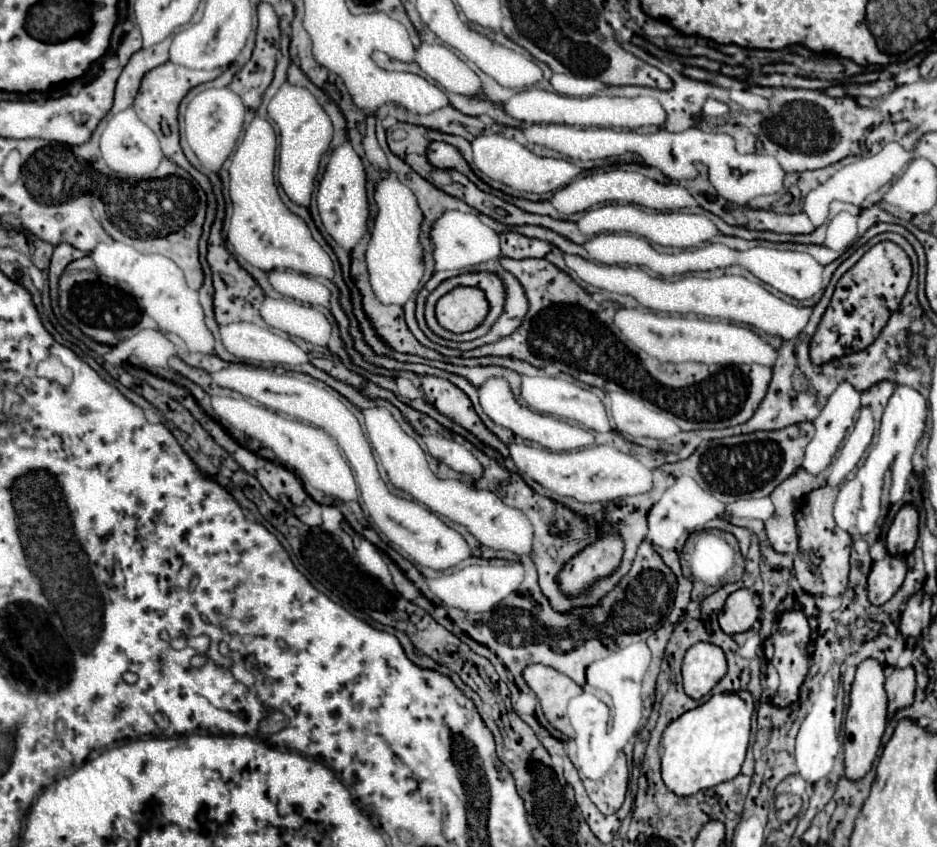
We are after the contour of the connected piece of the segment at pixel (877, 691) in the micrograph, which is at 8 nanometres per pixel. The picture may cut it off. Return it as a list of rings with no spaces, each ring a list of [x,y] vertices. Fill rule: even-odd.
[[[866,658],[858,664],[856,676],[850,690],[850,708],[846,712],[846,734],[844,734],[844,756],[846,756],[846,776],[862,778],[872,768],[876,752],[882,742],[882,734],[888,718],[888,698],[884,690],[884,666],[876,658]]]

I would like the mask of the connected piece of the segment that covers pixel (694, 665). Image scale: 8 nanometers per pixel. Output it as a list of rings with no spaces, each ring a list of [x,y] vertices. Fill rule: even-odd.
[[[698,642],[688,648],[682,662],[684,690],[690,698],[702,698],[726,674],[726,654],[720,646]]]

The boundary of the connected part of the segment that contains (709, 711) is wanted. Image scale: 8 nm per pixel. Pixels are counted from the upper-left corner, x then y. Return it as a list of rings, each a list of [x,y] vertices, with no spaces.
[[[748,690],[740,692],[722,692],[714,694],[706,704],[684,712],[680,718],[672,720],[662,734],[662,780],[668,790],[676,796],[692,796],[698,790],[718,786],[720,782],[732,780],[740,774],[742,762],[746,758],[748,740],[750,740],[750,718],[754,712],[754,700]]]

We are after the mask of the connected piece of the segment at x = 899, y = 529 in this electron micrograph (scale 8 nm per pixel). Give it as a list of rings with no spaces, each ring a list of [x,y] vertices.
[[[908,502],[898,510],[888,530],[888,538],[886,538],[888,552],[890,554],[910,554],[914,550],[916,538],[918,538],[918,510],[914,504]]]

